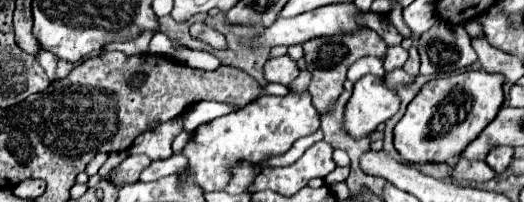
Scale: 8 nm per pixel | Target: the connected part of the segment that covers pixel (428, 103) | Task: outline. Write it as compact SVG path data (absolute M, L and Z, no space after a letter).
M484 70L450 74L424 84L394 128L394 148L402 160L412 164L440 164L460 156L468 142L498 114L504 102L502 84L504 78L500 74L488 74Z

